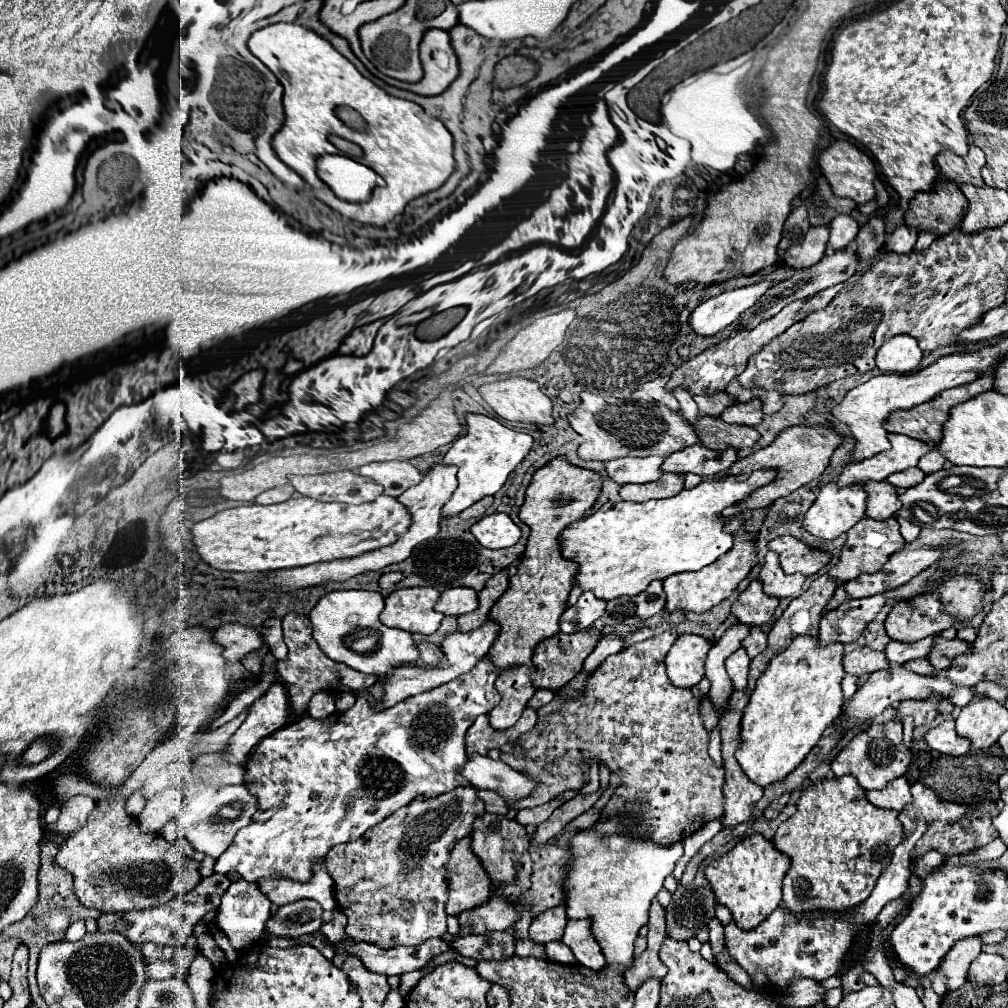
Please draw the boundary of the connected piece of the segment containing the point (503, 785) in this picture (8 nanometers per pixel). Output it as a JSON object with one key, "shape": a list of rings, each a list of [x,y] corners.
{"shape":[[[483,755],[469,757],[467,763],[463,765],[461,773],[463,773],[463,777],[469,779],[469,783],[475,789],[491,789],[497,795],[501,795],[507,803],[533,795],[533,791],[537,787],[537,781],[511,769],[501,759],[493,761]]]}

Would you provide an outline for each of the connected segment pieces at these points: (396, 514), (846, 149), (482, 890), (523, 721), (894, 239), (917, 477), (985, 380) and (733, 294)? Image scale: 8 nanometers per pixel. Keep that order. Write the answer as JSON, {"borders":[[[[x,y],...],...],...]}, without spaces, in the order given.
{"borders":[[[[389,495],[377,497],[373,503],[349,505],[349,503],[321,503],[309,497],[289,499],[275,505],[241,505],[215,513],[191,527],[191,539],[197,555],[213,569],[223,571],[275,571],[283,567],[301,567],[319,561],[355,557],[365,551],[373,551],[397,541],[397,535],[411,525],[409,511]]],[[[835,141],[819,155],[819,169],[839,197],[867,203],[875,197],[875,163],[849,141]]],[[[469,837],[459,839],[453,845],[445,871],[449,871],[449,875],[445,875],[449,879],[449,899],[445,905],[447,915],[473,909],[491,897],[491,881],[471,851]]],[[[527,707],[527,709],[523,711],[523,715],[521,715],[521,719],[519,719],[517,723],[519,723],[519,735],[521,735],[521,733],[529,731],[529,729],[537,723],[537,713],[535,713],[531,707]]],[[[901,225],[901,227],[897,227],[897,229],[889,235],[889,241],[885,243],[885,251],[893,251],[893,253],[911,253],[913,247],[915,247],[917,235],[919,235],[919,229]]],[[[916,466],[915,469],[907,469],[907,471],[903,471],[903,473],[889,475],[889,479],[887,479],[887,481],[889,481],[893,487],[903,487],[903,489],[909,489],[909,487],[917,485],[923,477],[925,477],[925,473]]],[[[987,371],[985,375],[979,375],[977,381],[955,387],[955,389],[949,389],[949,391],[943,391],[941,395],[937,395],[937,399],[931,399],[929,403],[921,403],[921,405],[917,405],[913,409],[905,409],[905,411],[893,411],[893,415],[889,415],[889,423],[885,423],[885,429],[889,433],[903,433],[907,437],[921,439],[921,441],[925,441],[929,445],[937,445],[941,441],[941,437],[943,437],[943,423],[947,421],[949,411],[955,405],[959,405],[959,403],[963,403],[963,401],[967,401],[967,399],[971,399],[971,397],[975,397],[979,393],[985,393],[985,391],[993,389],[993,375],[995,375],[995,371]]],[[[761,281],[757,285],[733,289],[733,291],[727,291],[727,293],[721,293],[717,297],[711,297],[711,299],[703,301],[689,315],[691,331],[701,335],[701,337],[711,337],[711,335],[719,333],[729,323],[739,319],[739,315],[747,307],[755,305],[759,301],[759,297],[769,287],[773,287],[771,281]]]]}

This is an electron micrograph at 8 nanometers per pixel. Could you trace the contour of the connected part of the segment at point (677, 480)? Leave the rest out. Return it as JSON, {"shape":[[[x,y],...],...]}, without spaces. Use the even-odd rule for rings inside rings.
{"shape":[[[663,473],[657,481],[651,483],[629,483],[621,487],[621,497],[625,501],[649,501],[649,499],[663,499],[673,497],[683,489],[685,475],[681,473]]]}

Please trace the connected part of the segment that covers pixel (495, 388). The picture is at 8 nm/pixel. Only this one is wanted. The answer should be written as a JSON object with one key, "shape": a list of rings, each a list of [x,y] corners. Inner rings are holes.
{"shape":[[[509,377],[503,381],[487,383],[479,387],[479,395],[497,413],[497,417],[505,421],[553,425],[553,403],[531,379]]]}

